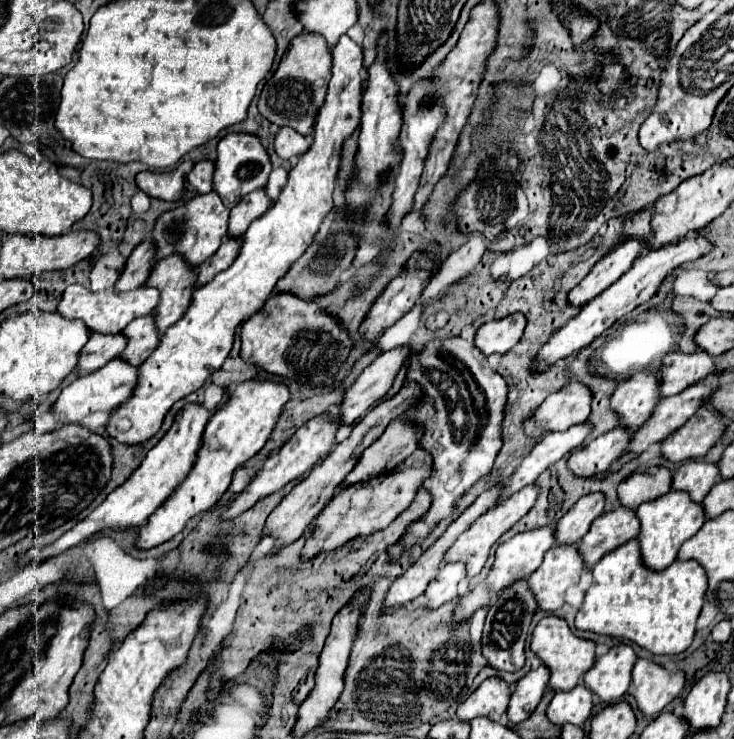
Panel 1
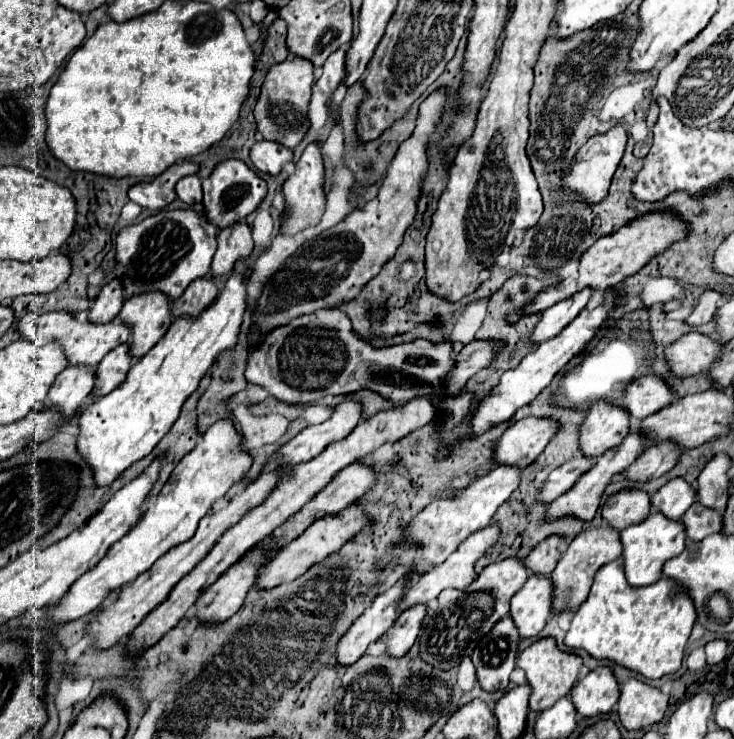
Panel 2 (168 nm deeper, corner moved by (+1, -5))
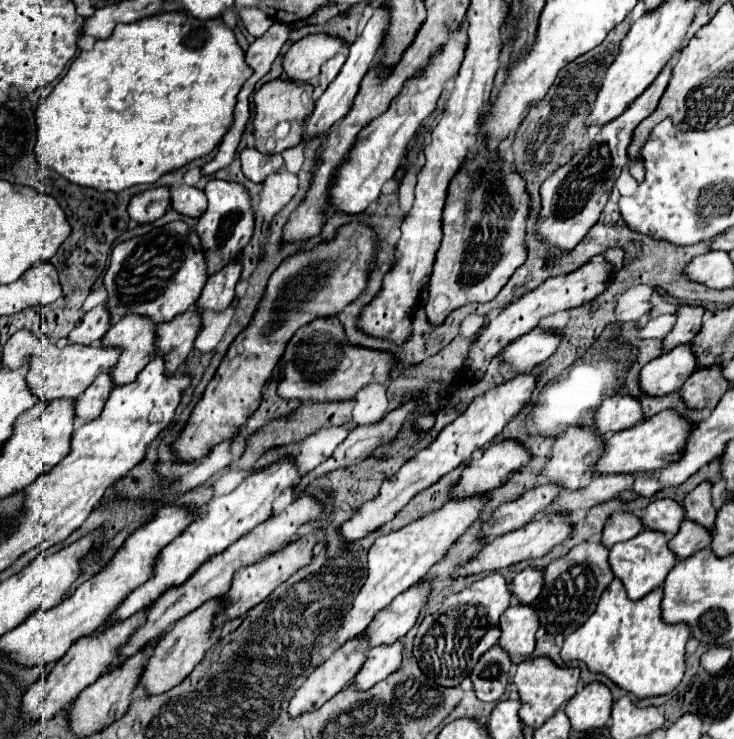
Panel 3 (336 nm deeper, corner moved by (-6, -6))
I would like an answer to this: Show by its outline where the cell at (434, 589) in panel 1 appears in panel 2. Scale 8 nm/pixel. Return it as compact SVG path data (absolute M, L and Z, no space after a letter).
M429 604L411 606L397 618L395 626L391 628L391 638L387 642L387 652L391 656L407 654L407 650L413 646L413 642L417 640L417 636L421 632L421 624L427 616L427 608L429 608Z

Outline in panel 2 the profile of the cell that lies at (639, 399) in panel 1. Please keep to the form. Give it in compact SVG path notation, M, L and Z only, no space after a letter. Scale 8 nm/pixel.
M605 400L595 402L587 412L585 422L581 424L581 452L585 456L601 456L605 450L619 446L623 438L629 434L629 422L631 422L631 414L623 406L607 404Z

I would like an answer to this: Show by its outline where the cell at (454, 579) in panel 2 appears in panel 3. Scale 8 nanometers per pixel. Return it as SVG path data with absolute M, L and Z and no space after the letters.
M428 583L416 585L398 595L388 607L380 609L374 615L372 623L362 631L362 637L368 641L368 647L372 649L378 645L400 641L416 623L428 593L430 593Z

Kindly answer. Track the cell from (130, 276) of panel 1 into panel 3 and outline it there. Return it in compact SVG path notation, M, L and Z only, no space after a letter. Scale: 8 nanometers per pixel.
M102 303L90 309L84 315L84 319L72 329L72 333L68 335L68 343L70 345L94 345L104 337L108 329L110 329L110 313L106 305Z

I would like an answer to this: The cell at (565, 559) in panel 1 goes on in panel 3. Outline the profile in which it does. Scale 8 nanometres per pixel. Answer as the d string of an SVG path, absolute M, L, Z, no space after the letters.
M510 605L504 611L504 615L500 617L500 641L498 641L498 645L508 655L528 657L528 655L532 655L532 651L536 647L536 639L534 639L536 631L538 631L538 617L536 617L534 607L530 607L530 605Z

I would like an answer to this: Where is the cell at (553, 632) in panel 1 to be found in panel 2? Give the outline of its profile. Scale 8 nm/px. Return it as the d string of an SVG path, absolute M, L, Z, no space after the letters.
M539 638L537 642L533 642L529 648L525 648L519 656L517 656L517 668L523 668L527 674L529 684L533 686L533 694L529 698L529 708L535 712L543 712L547 708L551 708L559 698L567 696L573 688L573 684L579 678L579 670L583 666L581 656L571 654L571 652L563 652L559 650L555 638Z

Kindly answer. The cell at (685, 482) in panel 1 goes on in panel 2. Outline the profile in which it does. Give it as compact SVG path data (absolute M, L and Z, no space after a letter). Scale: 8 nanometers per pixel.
M685 478L669 480L657 494L651 496L653 510L663 512L667 518L673 520L681 520L695 500L697 500L695 488Z

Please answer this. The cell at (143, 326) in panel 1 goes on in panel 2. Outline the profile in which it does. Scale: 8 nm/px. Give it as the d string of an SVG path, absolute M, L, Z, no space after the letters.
M125 342L125 346L117 346L117 350L111 350L97 364L97 384L93 388L93 394L103 396L113 392L125 380L133 362L135 358L133 354L129 354L129 342Z

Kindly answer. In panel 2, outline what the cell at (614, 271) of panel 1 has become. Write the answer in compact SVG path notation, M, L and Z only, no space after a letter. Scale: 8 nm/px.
M581 290L581 294L573 294L573 298L567 298L565 302L557 302L557 306L551 306L549 310L545 310L543 318L539 320L531 336L531 342L541 344L553 338L555 334L559 334L571 320L577 318L577 314L587 306L591 296L593 296L593 290Z

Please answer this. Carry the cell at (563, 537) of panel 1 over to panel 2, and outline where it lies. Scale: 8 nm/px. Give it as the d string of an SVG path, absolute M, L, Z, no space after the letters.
M553 534L549 538L545 538L545 542L539 542L531 552L529 556L525 558L525 564L529 570L537 572L537 574L551 574L553 568L557 566L559 562L559 556L563 554L565 546L565 538L559 536L559 534Z

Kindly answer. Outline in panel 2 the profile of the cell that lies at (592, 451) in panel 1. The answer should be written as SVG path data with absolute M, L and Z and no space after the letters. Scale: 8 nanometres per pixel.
M577 456L577 458L569 460L569 462L565 462L563 466L555 468L549 474L549 478L545 480L537 500L553 502L561 494L565 494L565 490L569 490L569 486L573 486L573 482L577 482L577 478L581 478L581 474L585 474L585 470L589 470L589 466L593 466L593 462L597 462L597 460L595 458Z

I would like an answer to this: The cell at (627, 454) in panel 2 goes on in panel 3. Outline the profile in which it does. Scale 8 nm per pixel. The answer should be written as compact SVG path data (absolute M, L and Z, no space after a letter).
M560 513L540 515L534 521L530 521L528 525L524 525L524 527L512 531L512 533L500 535L496 539L488 539L488 543L484 543L484 547L468 563L464 563L464 565L458 567L456 575L458 577L468 577L468 575L478 575L478 573L486 573L486 571L490 573L490 571L498 571L502 567L510 567L510 565L520 563L520 561L526 561L526 559L542 557L554 545L560 545L566 539L570 539L570 535L572 535L572 527L570 527L566 515L560 515Z

